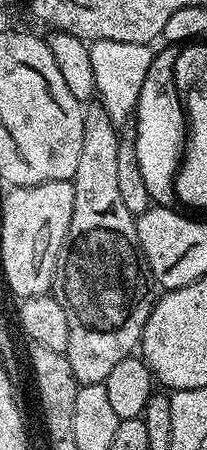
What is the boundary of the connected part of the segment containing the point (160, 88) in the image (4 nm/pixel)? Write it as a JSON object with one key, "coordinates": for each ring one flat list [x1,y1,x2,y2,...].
{"coordinates":[[163,45,162,50,159,50,153,55,150,68,148,68,148,72,146,77,142,83,142,90,140,90,140,96,137,101,137,106,135,108,134,113,134,120,137,124,137,140,136,140,136,158,139,159,139,167,140,167,140,174,143,175,143,181,147,186,147,191,150,196,151,201,158,206,170,206,175,203,176,197,174,195,174,178,177,175,178,166,181,163,182,153,185,152,185,139,188,135,188,121,185,117,185,107,184,102,182,99,182,93,179,91,178,87,176,86,175,80,175,64,176,58,179,57,181,52,181,47,179,45]]}

